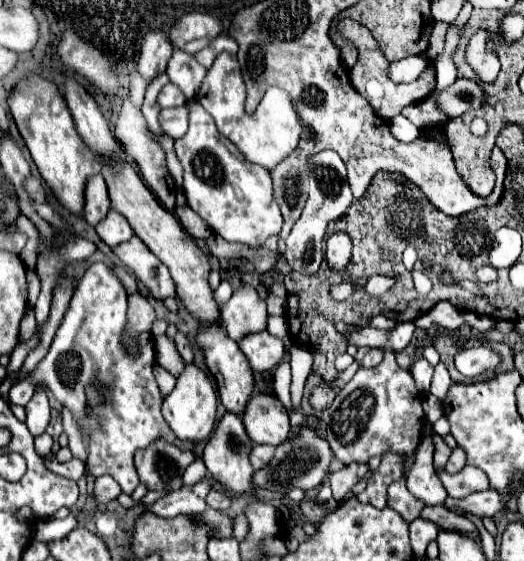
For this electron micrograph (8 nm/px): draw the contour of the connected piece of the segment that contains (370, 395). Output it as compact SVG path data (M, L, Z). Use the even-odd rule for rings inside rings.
M386 351L384 361L378 367L360 367L320 417L326 431L326 441L330 443L334 457L344 465L354 461L366 463L370 457L390 451L405 456L404 475L388 487L388 507L400 511L400 515L404 515L408 521L416 519L424 507L424 501L414 497L406 487L407 475L415 461L415 451L426 421L422 401L424 395L416 389L412 373L398 367L394 353Z

